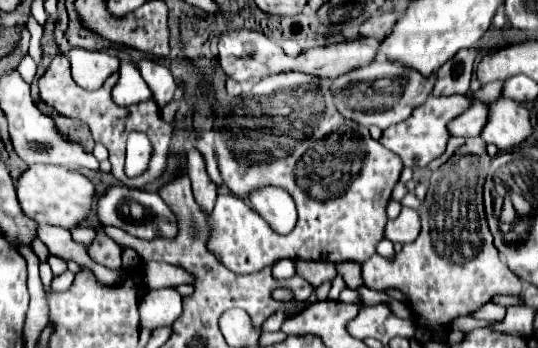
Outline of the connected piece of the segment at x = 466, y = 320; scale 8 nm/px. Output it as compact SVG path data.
M459 317L452 321L450 324L450 330L462 330L463 332L470 332L475 328L483 328L495 322L484 322L484 320L476 320L472 317Z

